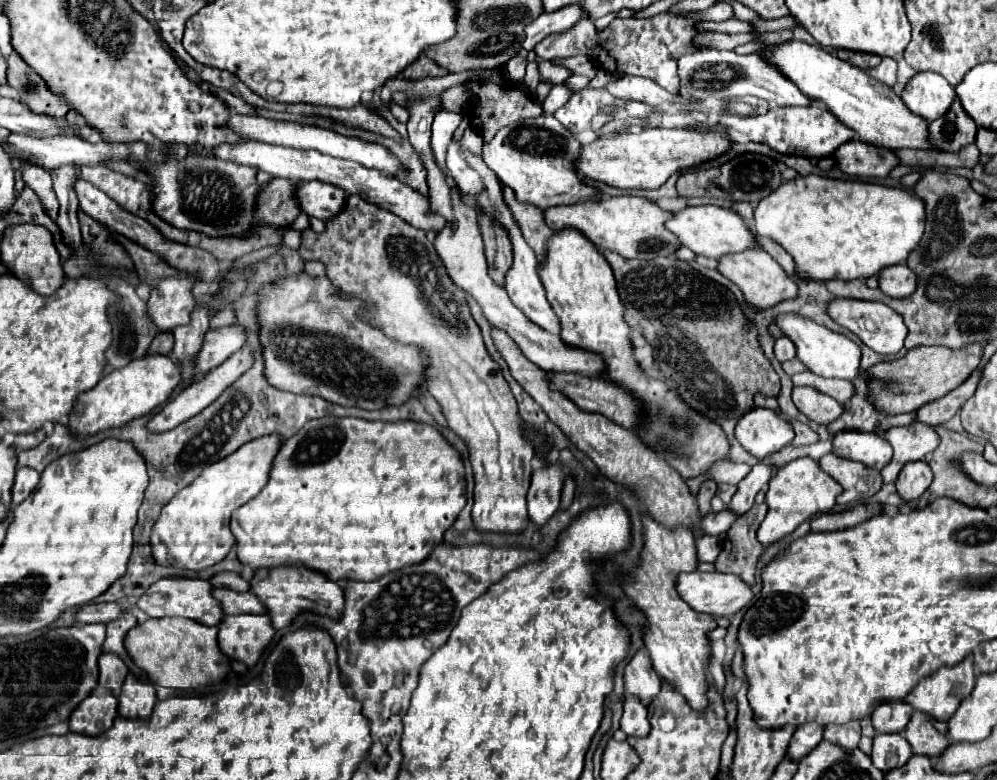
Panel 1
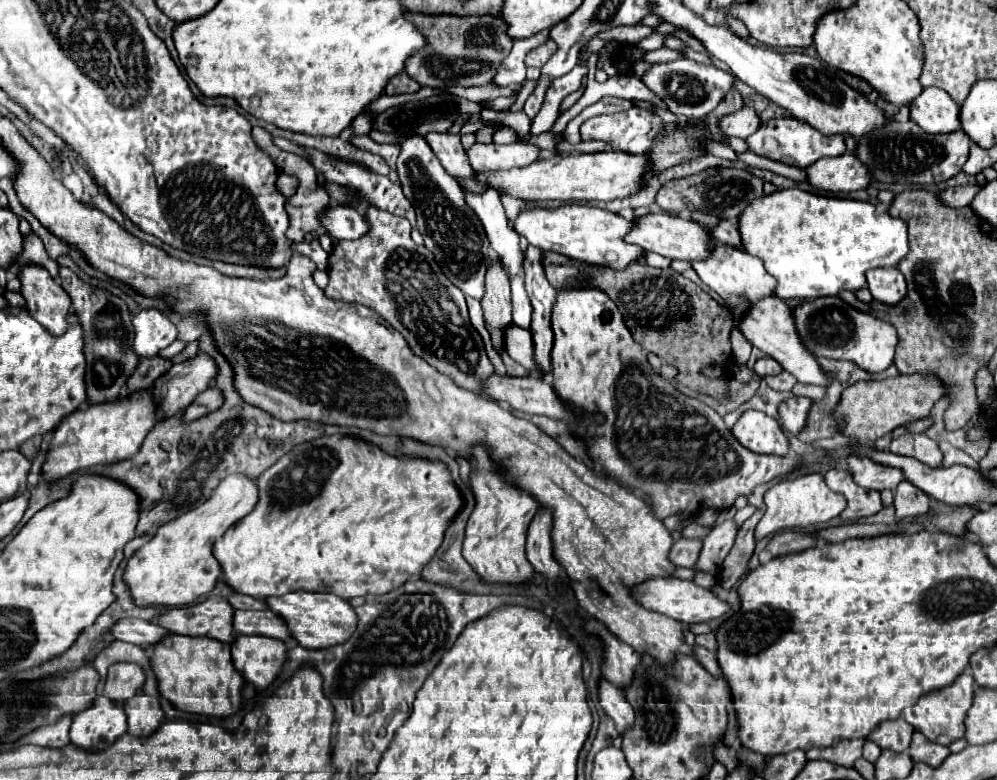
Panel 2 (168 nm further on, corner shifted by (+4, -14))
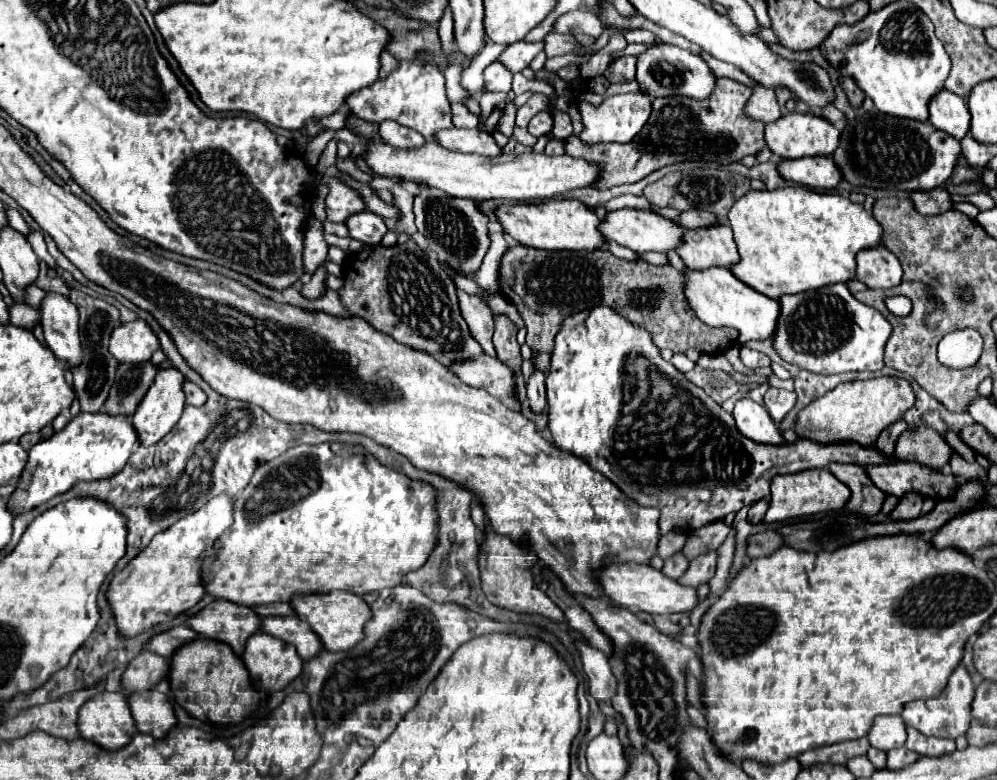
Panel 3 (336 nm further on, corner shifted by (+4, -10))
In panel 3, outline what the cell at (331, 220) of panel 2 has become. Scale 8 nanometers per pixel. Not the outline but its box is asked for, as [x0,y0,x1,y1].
[348,212,388,244]

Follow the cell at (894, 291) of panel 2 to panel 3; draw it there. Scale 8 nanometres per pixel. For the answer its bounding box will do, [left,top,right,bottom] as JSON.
[856,244,902,288]

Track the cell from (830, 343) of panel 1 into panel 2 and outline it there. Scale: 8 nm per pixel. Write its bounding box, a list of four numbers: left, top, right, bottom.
[740,298,834,386]

